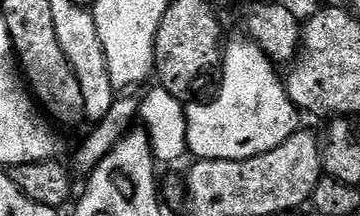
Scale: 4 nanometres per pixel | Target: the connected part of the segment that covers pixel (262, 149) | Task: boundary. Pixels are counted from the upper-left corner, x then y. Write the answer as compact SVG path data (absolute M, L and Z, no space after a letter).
M249 39L234 40L225 45L224 67L221 69L222 80L226 85L222 88L222 97L214 104L210 116L218 120L222 128L196 128L188 127L186 139L189 151L195 152L195 157L204 160L247 160L253 156L264 154L268 150L276 150L288 138L292 138L294 132L299 131L298 116L300 110L290 101L290 95L286 92L285 83L280 79L273 63L266 53L259 50L258 45Z

